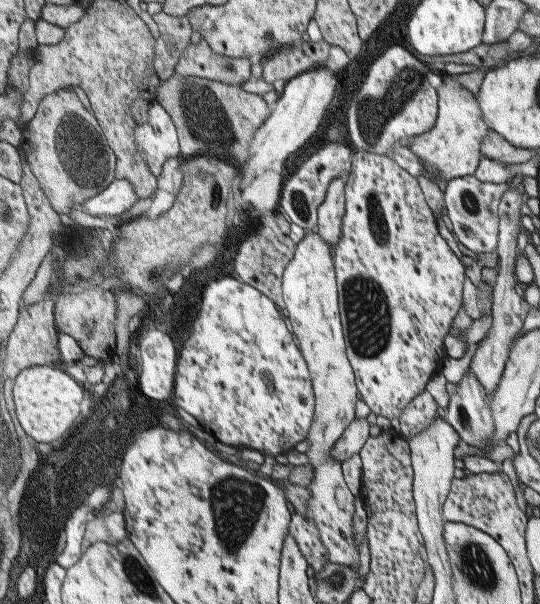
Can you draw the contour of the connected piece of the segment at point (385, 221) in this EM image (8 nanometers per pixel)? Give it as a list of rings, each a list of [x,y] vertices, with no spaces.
[[[357,150],[352,154],[352,170],[344,176],[344,216],[341,220],[341,235],[338,242],[333,244],[333,263],[335,264],[335,278],[337,282],[337,290],[339,295],[339,315],[342,334],[344,335],[345,351],[348,362],[354,373],[355,388],[358,388],[358,394],[368,406],[370,413],[376,416],[382,416],[386,419],[398,419],[399,433],[402,437],[410,437],[422,432],[434,419],[438,418],[436,402],[431,398],[430,394],[425,392],[426,383],[431,380],[438,366],[438,360],[444,358],[445,350],[442,345],[442,338],[449,332],[452,336],[457,336],[461,330],[468,328],[472,324],[473,319],[460,310],[458,316],[458,308],[462,302],[462,282],[464,282],[464,266],[460,264],[460,260],[452,254],[452,250],[446,246],[446,242],[438,236],[436,232],[436,222],[432,218],[432,211],[426,204],[421,188],[419,187],[417,177],[408,174],[407,170],[397,165],[394,159],[387,155],[372,154],[364,150]]]

